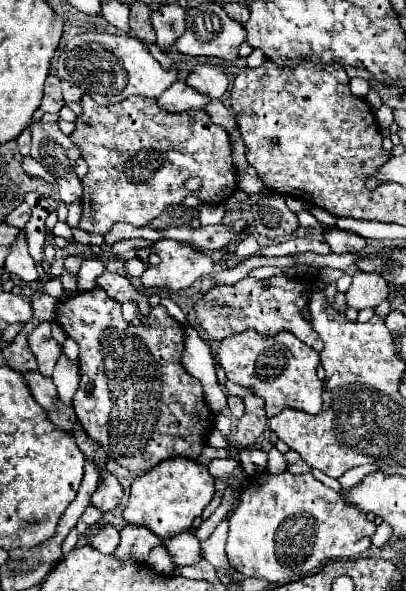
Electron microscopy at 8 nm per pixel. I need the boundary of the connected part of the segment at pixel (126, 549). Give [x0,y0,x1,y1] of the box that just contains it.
[114,525,166,563]

